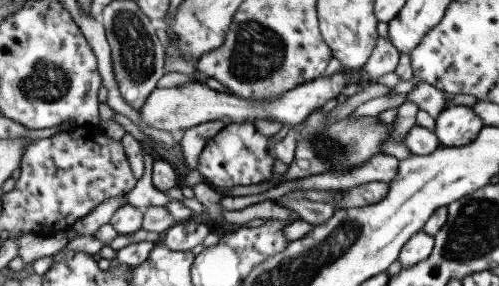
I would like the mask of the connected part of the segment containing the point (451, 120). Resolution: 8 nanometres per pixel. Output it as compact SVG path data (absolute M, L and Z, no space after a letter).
M449 106L441 111L433 134L442 147L460 147L469 144L483 128L482 122L468 106Z

